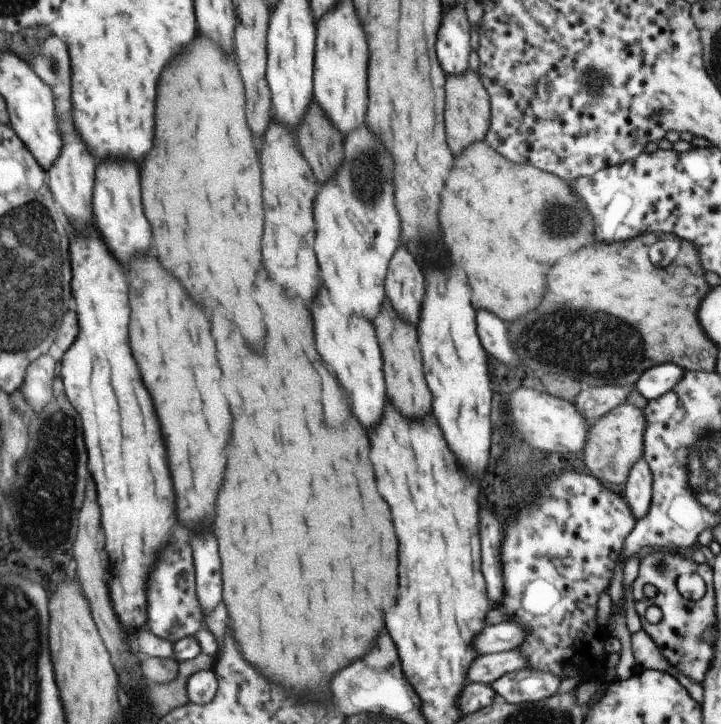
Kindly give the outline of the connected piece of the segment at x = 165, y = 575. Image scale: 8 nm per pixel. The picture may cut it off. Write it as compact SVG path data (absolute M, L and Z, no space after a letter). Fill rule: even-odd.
M171 544L169 552L161 556L161 564L157 564L157 572L153 572L153 580L149 580L149 622L147 629L159 638L168 640L172 645L182 638L197 634L203 629L204 614L197 598L195 588L195 562L193 548L189 544ZM181 548L181 552L173 550Z

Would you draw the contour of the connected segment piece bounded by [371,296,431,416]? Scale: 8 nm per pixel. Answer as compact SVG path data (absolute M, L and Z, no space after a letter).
M387 296L371 321L372 324L377 324L376 340L381 340L380 352L385 354L383 371L385 385L389 392L389 402L392 405L397 404L397 408L401 412L409 412L409 416L425 416L431 410L431 394L429 394L423 374L421 374L421 354L419 354L415 328L409 322L403 322Z

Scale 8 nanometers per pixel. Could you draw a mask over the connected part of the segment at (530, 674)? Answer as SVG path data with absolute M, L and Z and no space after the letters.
M521 669L496 678L489 684L489 688L506 703L516 705L554 695L559 682L551 673Z

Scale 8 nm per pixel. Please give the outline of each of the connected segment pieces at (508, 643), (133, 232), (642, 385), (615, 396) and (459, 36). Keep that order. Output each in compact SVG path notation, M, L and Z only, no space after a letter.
M501 624L485 626L485 632L473 640L473 648L477 648L477 654L491 654L505 651L513 651L525 638L525 630L516 624Z
M105 160L97 168L97 184L94 190L94 218L102 232L105 232L105 240L109 240L109 248L112 252L117 252L117 258L121 262L131 260L139 252L149 252L151 242L153 242L153 230L151 224L143 212L143 192L141 192L141 176L139 176L139 166L133 160Z
M659 363L643 372L633 387L647 400L656 399L674 387L681 378L681 368L673 363Z
M628 385L584 386L571 403L587 422L592 422L618 404L625 403L630 388Z
M461 1L445 10L441 32L437 32L437 60L445 72L456 75L468 68L469 25Z

